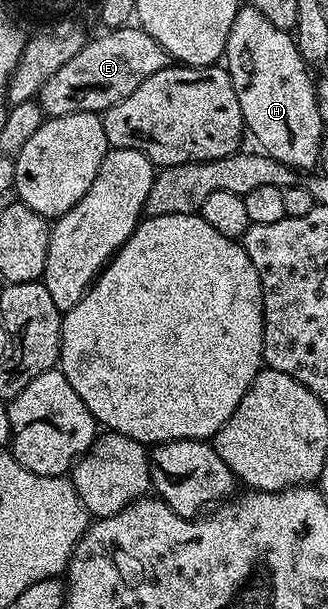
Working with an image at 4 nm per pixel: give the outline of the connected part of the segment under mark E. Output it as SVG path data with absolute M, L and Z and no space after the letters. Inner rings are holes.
M136 25L107 30L102 36L87 40L61 70L48 79L38 104L45 116L61 117L78 113L103 113L114 103L133 94L152 74L168 67L170 58L148 32Z

